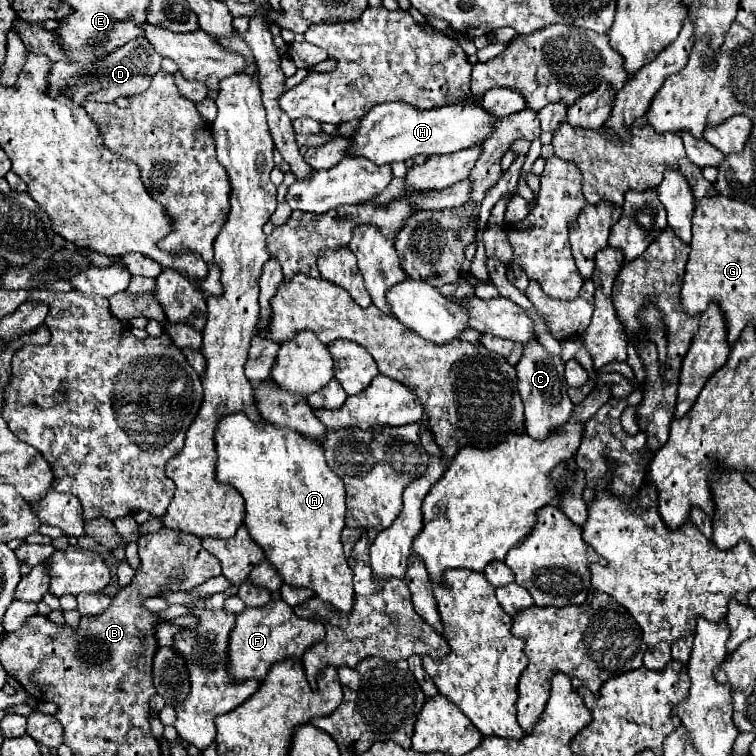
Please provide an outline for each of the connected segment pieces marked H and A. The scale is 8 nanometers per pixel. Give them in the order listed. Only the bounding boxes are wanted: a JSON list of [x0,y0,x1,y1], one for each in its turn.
[[346,102,496,166],[214,412,354,614]]

